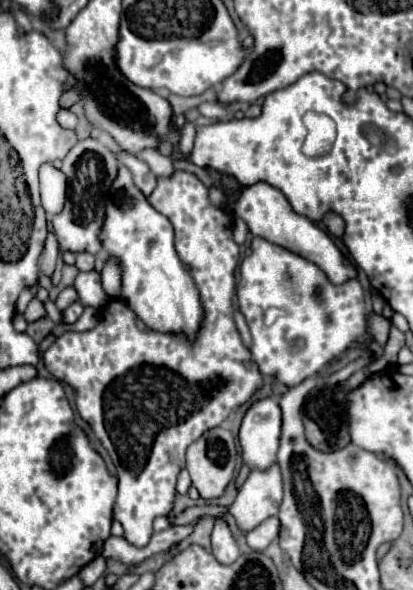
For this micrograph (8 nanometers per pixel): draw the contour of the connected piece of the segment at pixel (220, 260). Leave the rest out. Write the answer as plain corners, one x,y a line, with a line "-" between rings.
173,171
173,175
169,177
159,177
157,179
157,187
155,191
149,195
149,203
161,213
165,215
173,229
175,229
175,249
177,249
177,255
179,259
189,267
189,273
199,289
199,295
201,295
201,303
203,303
203,311
205,311
205,319
203,319
203,325
197,333
197,337
193,341
187,341
185,337
179,337
179,335
165,335
165,333
155,333
155,331
139,331
137,329
137,317
135,313
121,301
121,299
113,299
111,303
107,303
103,307
103,313
105,317
101,317
97,321
97,325
89,331
83,331
83,333
77,333
77,331
67,331
63,333
61,337
55,339
55,343
43,353
43,361
45,361
45,367
47,371
57,379
57,381
63,381
67,385
71,385
77,393
77,399
75,399
75,405
77,405
77,411
81,415
81,419
85,419
89,423
89,427
93,429
95,437
101,441
101,445
107,449
115,469
117,469
117,479
119,479
119,493
117,493
117,501
115,501
115,509
113,509
113,517
123,525
125,529
125,539
135,545
135,547
145,547
151,539
151,533
153,533
153,519
159,517
159,515
169,515
173,511
173,505
175,505
175,481
177,481
177,475
179,471
185,467
185,451
187,447
197,441
197,437
201,437
201,433
207,433
209,429
213,427
219,427
227,417
229,413
243,405
261,385
263,385
263,379
261,379
261,373
257,369
257,365
251,361
251,353
245,349
243,341
241,341
241,335
235,327
235,321
233,321
233,293
235,293
235,269
239,265
239,245
233,241
233,217
227,209
219,209
219,207
213,207
211,201
209,201
209,189
197,179
197,175
189,173
189,171

